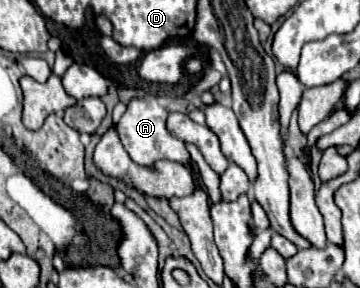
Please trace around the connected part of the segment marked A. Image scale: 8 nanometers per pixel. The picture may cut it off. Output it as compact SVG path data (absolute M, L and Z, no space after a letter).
M142 96L142 98L132 98L126 106L124 116L118 122L118 136L126 148L126 152L130 154L130 158L136 164L146 164L152 166L154 160L176 160L182 162L184 166L190 166L192 158L184 148L184 142L180 138L174 138L168 130L166 130L166 118L168 118L168 110L158 102L156 96Z

